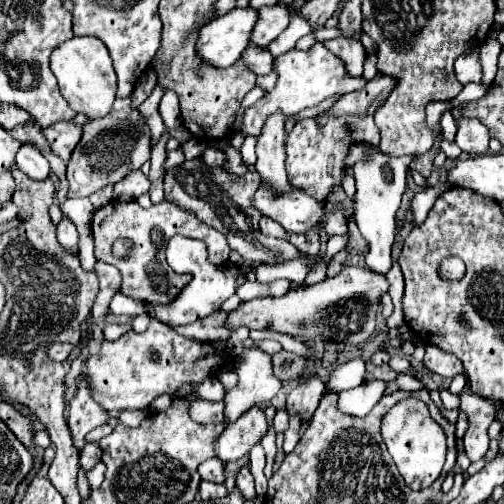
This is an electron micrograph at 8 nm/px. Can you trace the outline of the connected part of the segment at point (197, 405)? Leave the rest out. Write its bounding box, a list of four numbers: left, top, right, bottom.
[190,398,226,424]

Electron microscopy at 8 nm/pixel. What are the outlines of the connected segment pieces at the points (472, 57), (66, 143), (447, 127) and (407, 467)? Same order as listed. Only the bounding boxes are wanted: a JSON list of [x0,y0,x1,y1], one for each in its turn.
[[456,52,482,84],[40,122,82,162],[442,112,456,142],[382,398,446,490]]

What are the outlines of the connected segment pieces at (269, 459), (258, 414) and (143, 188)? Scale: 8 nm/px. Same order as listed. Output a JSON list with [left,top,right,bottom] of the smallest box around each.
[[262,425,276,480],[214,406,266,462],[114,170,150,202]]

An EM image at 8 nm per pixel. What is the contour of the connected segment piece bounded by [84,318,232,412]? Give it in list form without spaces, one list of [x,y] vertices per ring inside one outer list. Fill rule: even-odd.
[[[152,318],[144,334],[136,334],[134,330],[130,330],[114,342],[104,340],[100,352],[86,360],[84,378],[90,386],[90,396],[106,412],[144,410],[156,396],[172,396],[180,386],[188,382],[202,382],[206,376],[218,374],[218,370],[230,362],[230,356],[218,354],[210,342],[200,344],[198,340],[184,338],[176,334],[168,324]],[[152,352],[158,352],[158,362],[152,362]]]

